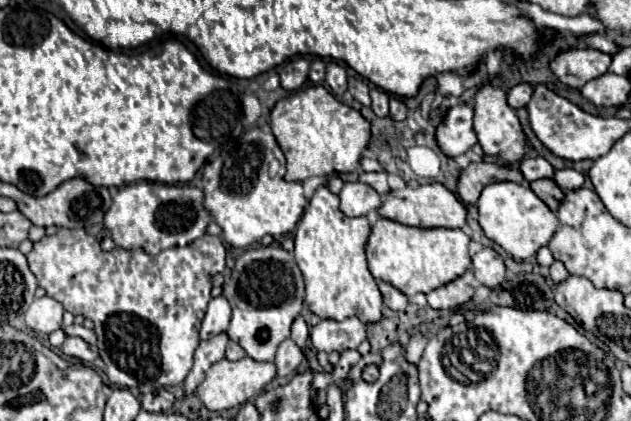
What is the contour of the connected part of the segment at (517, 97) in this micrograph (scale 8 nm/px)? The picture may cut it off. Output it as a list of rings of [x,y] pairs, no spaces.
[[[518,83],[514,85],[510,91],[508,91],[508,105],[514,107],[514,109],[520,109],[520,107],[526,107],[530,97],[532,97],[532,85],[530,83]]]

